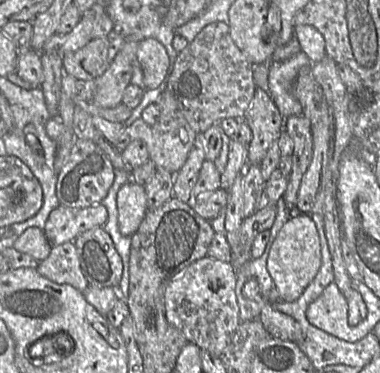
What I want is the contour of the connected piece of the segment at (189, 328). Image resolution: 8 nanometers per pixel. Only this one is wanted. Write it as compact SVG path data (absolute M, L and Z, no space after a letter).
M204 257L184 268L164 288L167 321L178 328L189 343L221 356L232 334L241 323L236 294L237 274L231 262Z

